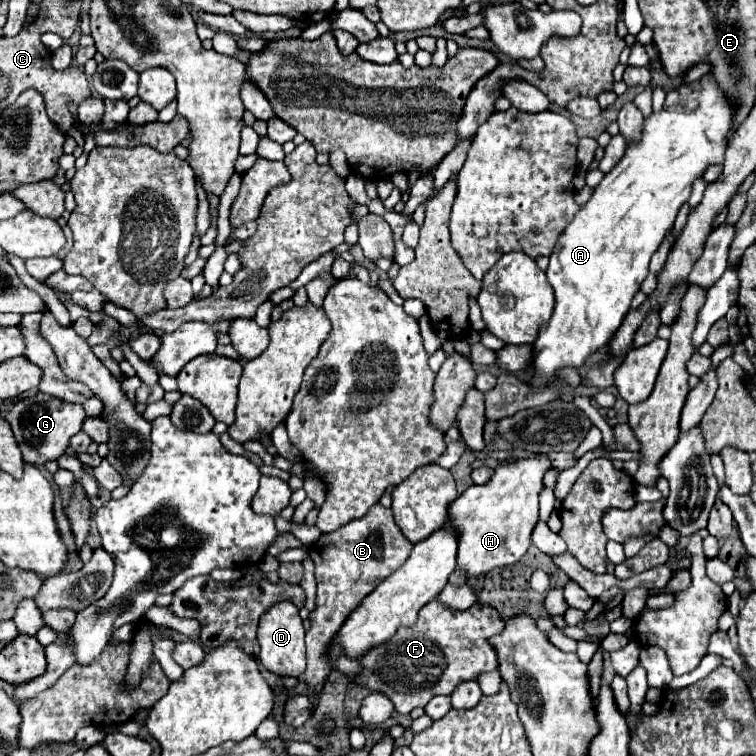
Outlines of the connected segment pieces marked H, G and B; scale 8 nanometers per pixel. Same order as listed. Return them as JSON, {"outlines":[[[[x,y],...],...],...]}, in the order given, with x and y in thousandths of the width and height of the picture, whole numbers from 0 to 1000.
{"outlines":[[[[708,601],[700,606],[684,606],[681,611],[663,611],[644,640],[618,646],[602,667],[594,669],[594,688],[607,701],[607,730],[604,730],[604,751],[615,754],[618,762],[644,759],[652,751],[665,751],[681,746],[702,720],[702,704],[713,688],[713,653],[721,646],[718,630],[729,622],[729,608],[721,601]]],[[[52,519],[46,526],[22,532],[15,542],[1,545],[1,550],[15,561],[15,569],[20,574],[20,582],[30,598],[30,608],[36,614],[52,616],[65,608],[75,608],[86,601],[94,577],[99,577],[107,569],[107,561],[112,556],[112,542],[107,534],[83,532],[73,524]]],[[[493,667],[478,688],[467,688],[459,696],[425,706],[425,712],[409,722],[409,733],[417,743],[419,765],[419,804],[409,812],[411,831],[406,833],[406,886],[401,892],[403,905],[414,913],[414,937],[419,937],[422,918],[438,892],[438,884],[427,878],[427,862],[438,852],[438,841],[448,836],[454,820],[467,810],[470,802],[480,796],[480,788],[488,788],[499,772],[504,772],[515,759],[520,759],[541,738],[546,720],[530,706],[520,688],[517,672]]]]}

